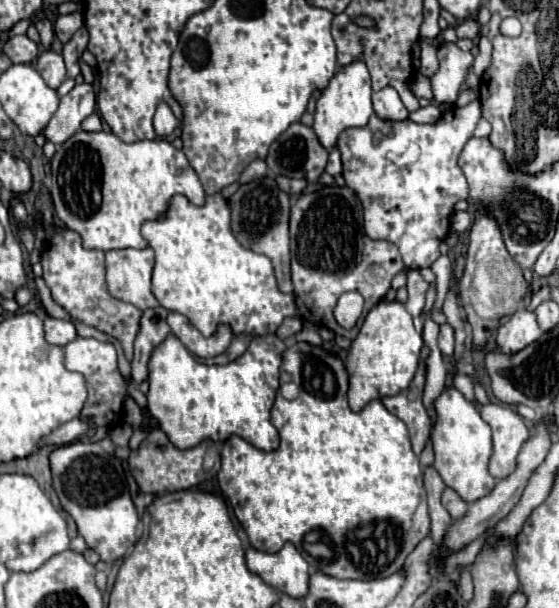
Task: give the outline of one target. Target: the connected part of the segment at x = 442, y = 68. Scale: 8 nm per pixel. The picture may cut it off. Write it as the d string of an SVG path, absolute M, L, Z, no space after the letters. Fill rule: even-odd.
M457 44L439 46L439 70L431 76L433 100L437 102L455 102L461 84L473 64L473 54L463 52Z

